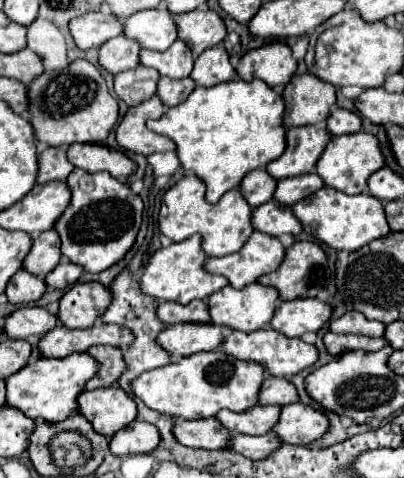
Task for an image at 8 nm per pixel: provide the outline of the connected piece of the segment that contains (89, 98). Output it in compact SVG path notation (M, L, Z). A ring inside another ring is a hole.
M77 59L67 69L45 71L31 83L29 113L37 141L69 147L71 143L103 143L117 123L119 103L111 97L99 69L85 59Z

